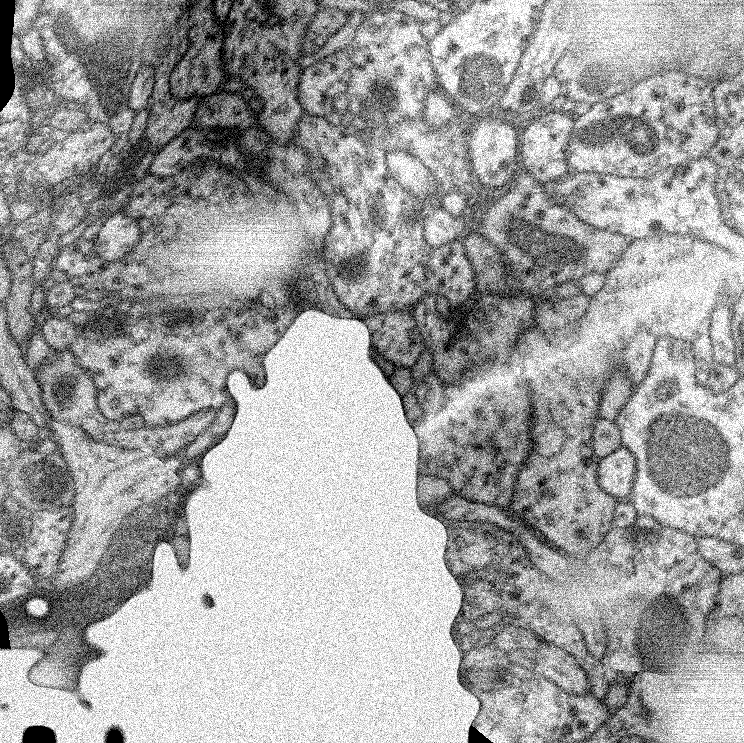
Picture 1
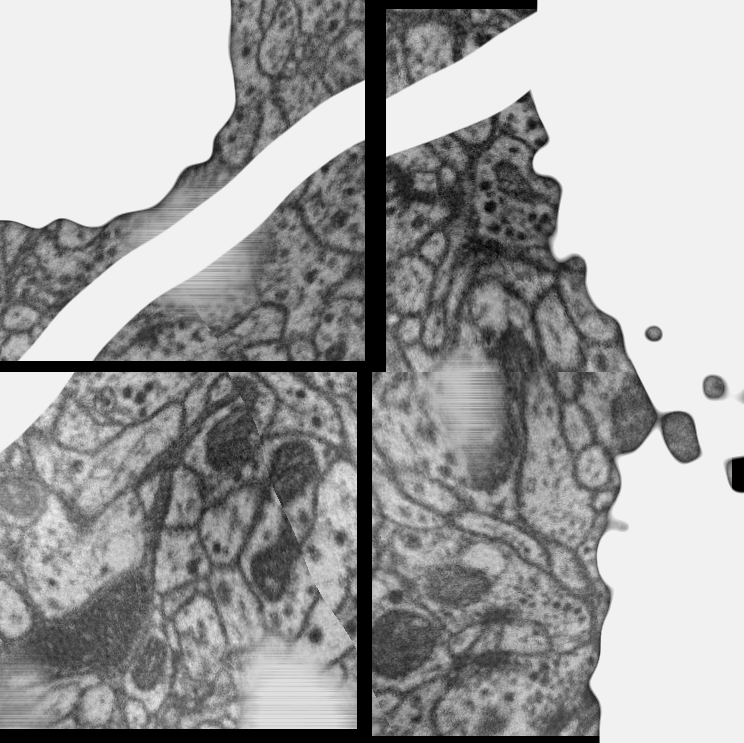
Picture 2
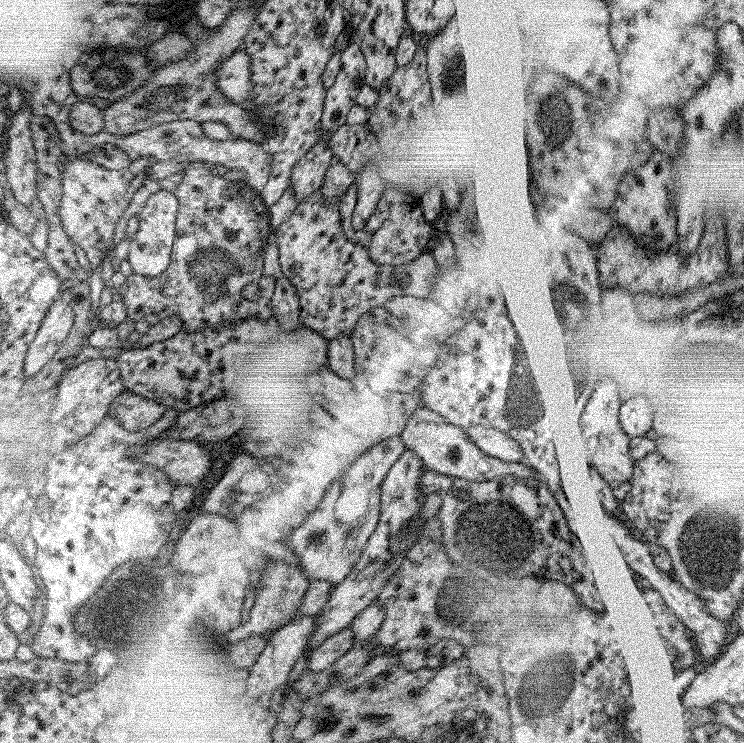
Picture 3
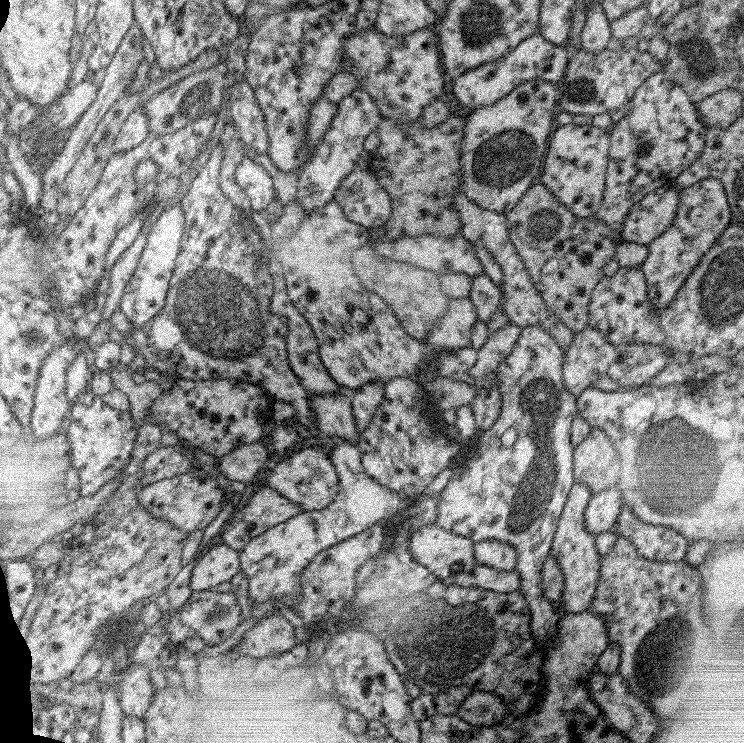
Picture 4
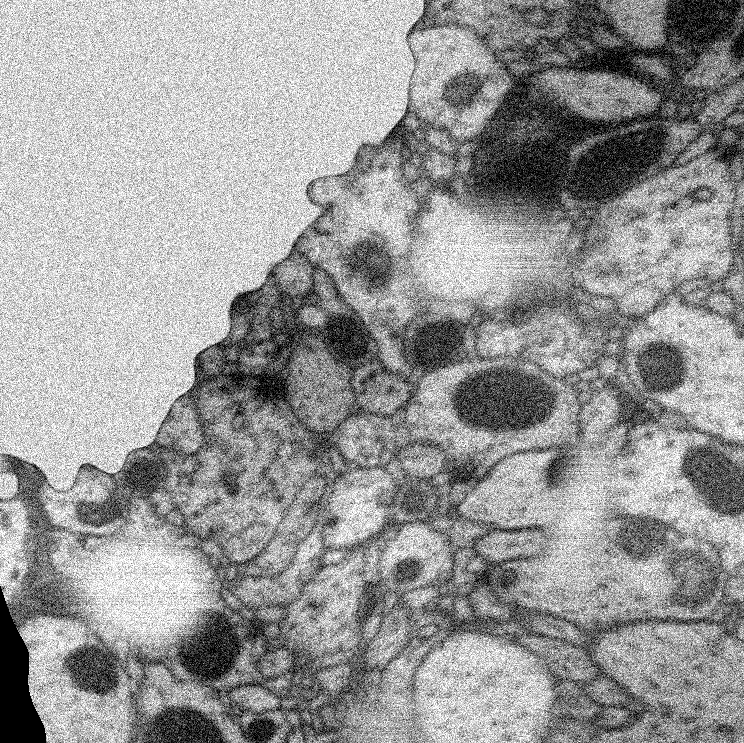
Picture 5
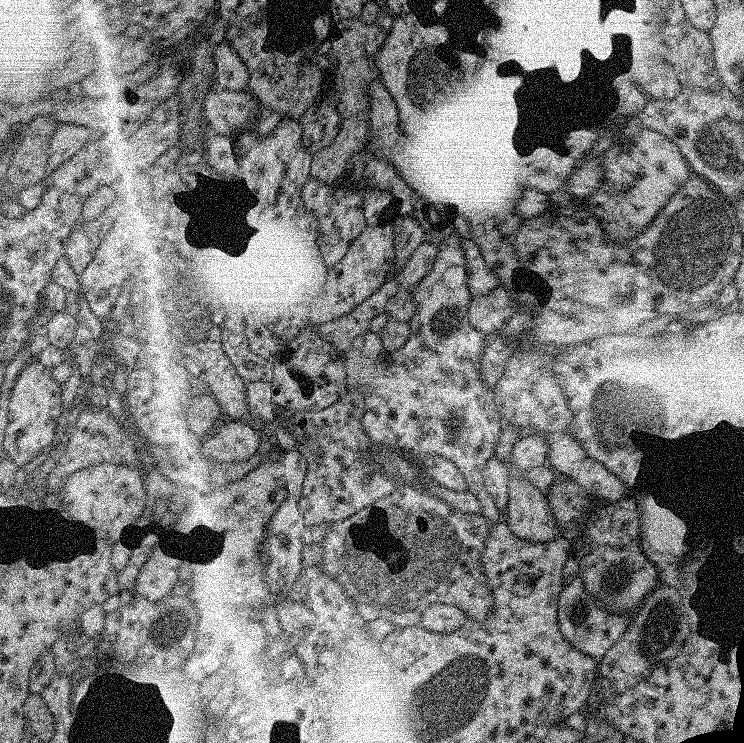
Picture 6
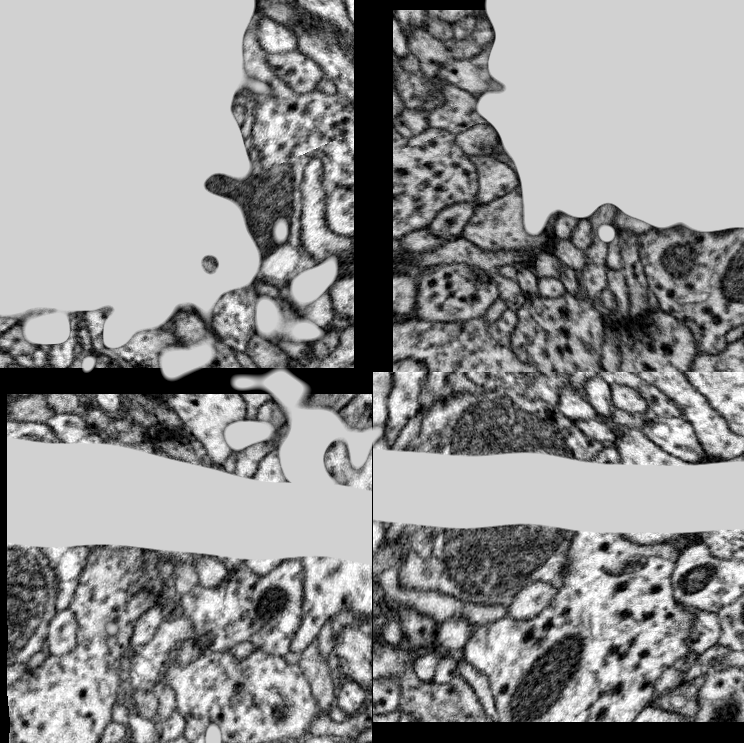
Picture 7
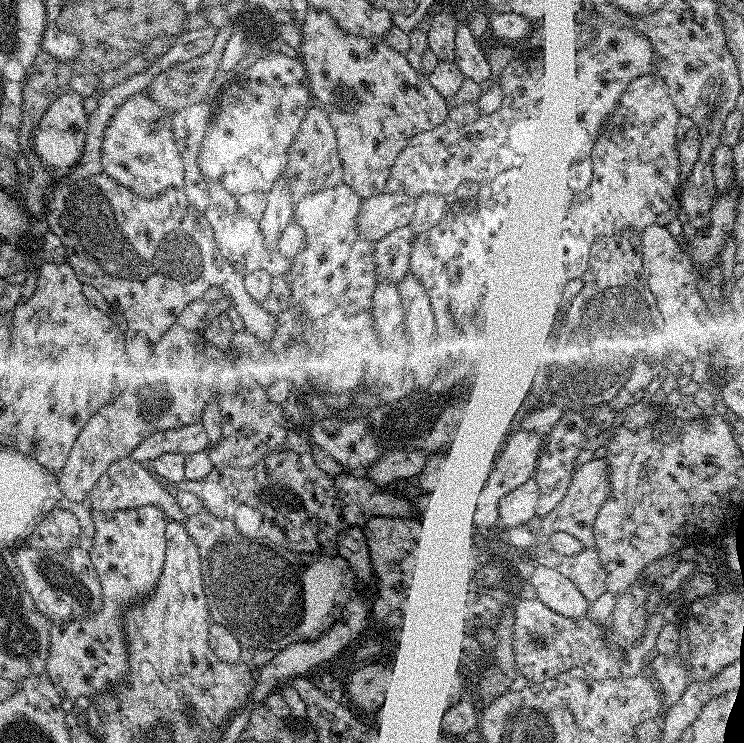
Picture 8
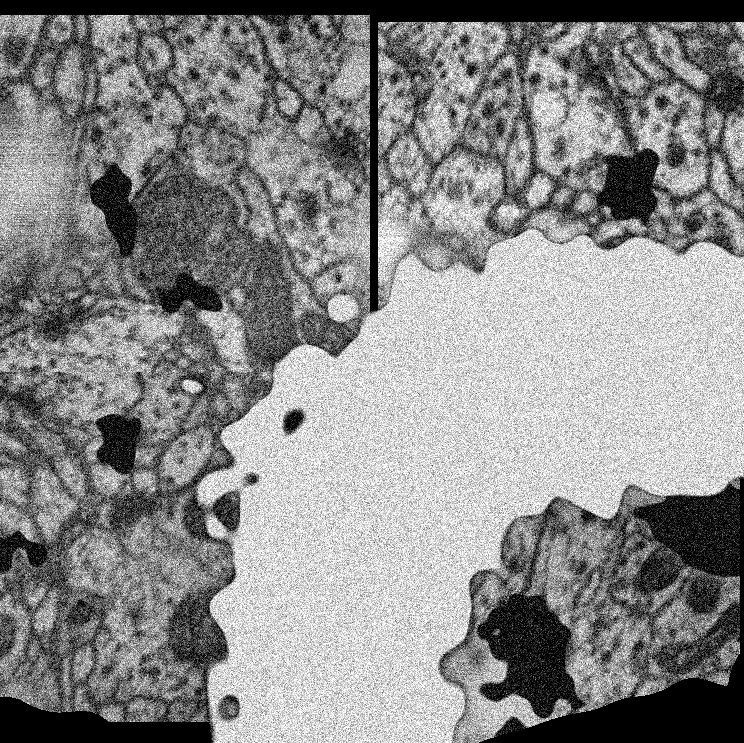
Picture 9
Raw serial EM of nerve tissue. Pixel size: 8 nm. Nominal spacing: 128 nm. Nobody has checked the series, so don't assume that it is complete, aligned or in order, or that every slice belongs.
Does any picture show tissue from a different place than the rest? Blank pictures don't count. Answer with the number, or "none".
5

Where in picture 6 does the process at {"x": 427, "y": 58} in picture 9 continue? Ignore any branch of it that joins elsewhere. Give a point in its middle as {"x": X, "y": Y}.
{"x": 427, "y": 67}

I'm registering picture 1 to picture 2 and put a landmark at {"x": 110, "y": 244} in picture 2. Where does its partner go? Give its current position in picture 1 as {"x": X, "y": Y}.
{"x": 146, "y": 267}

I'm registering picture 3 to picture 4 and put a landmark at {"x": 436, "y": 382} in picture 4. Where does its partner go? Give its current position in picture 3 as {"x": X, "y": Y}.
{"x": 408, "y": 302}

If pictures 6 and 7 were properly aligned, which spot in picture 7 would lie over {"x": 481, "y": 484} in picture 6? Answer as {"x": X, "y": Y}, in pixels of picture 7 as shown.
{"x": 593, "y": 411}

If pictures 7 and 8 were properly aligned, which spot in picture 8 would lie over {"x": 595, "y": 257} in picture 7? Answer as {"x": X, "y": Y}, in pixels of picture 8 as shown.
{"x": 252, "y": 310}

